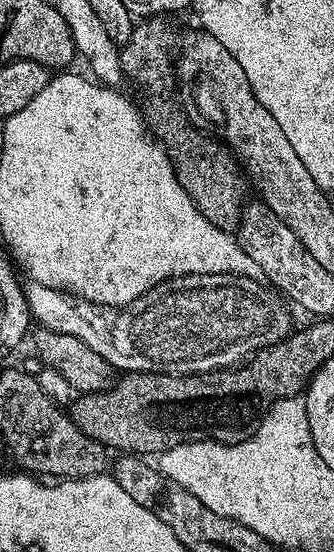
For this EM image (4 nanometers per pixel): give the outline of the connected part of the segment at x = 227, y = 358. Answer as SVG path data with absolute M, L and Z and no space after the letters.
M242 274L176 276L156 284L126 307L100 305L80 299L69 291L57 291L55 287L33 281L27 282L24 290L31 320L39 328L68 333L68 337L80 337L88 349L100 353L104 361L114 366L115 372L155 371L169 375L195 375L201 371L221 371L241 364L251 355L291 334L291 308L284 302L283 296L265 282L257 283Z

